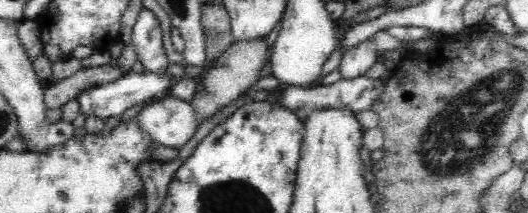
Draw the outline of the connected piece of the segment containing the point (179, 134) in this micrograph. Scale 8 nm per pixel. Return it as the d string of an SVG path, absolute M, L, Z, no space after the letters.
M170 96L163 99L150 99L142 106L145 108L137 115L138 125L151 139L155 139L157 144L165 147L182 148L195 135L199 127L194 108L182 99Z

